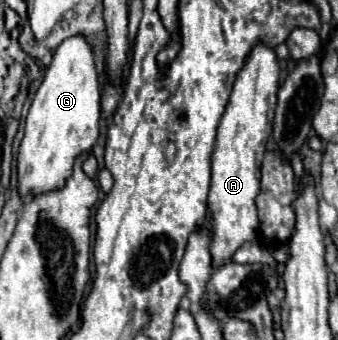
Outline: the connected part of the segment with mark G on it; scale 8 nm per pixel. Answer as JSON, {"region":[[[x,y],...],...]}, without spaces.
{"region":[[[75,34],[71,38],[65,38],[53,52],[53,60],[47,66],[45,78],[29,108],[25,138],[17,156],[21,196],[25,196],[29,190],[33,194],[41,194],[63,186],[63,182],[71,174],[75,158],[81,152],[91,150],[97,142],[99,110],[101,92],[93,48],[87,38],[83,38],[83,34]]]}

